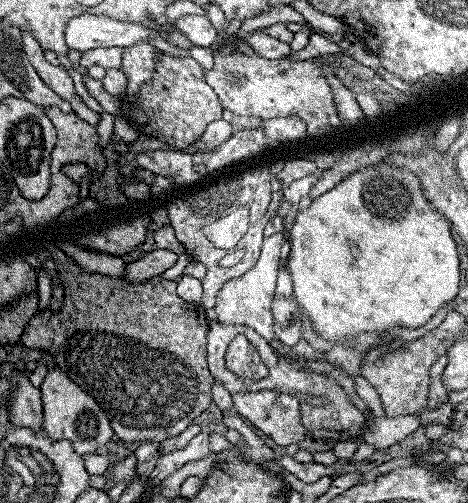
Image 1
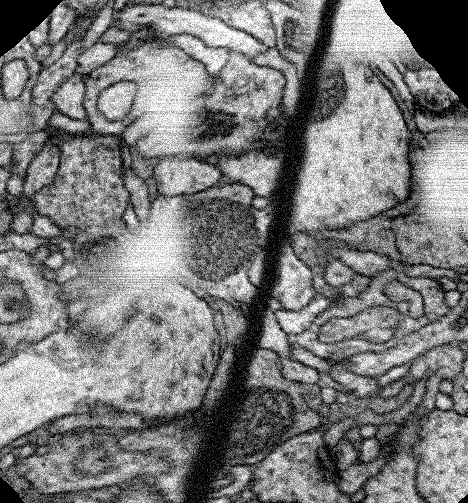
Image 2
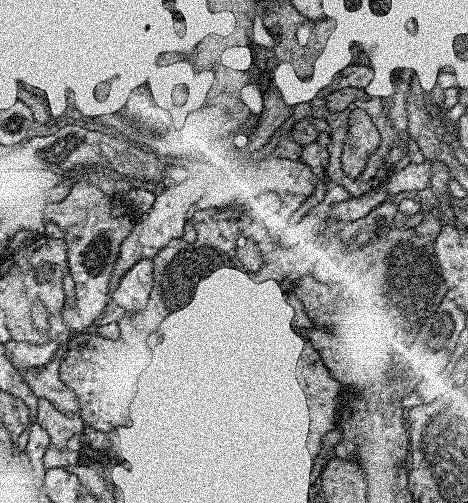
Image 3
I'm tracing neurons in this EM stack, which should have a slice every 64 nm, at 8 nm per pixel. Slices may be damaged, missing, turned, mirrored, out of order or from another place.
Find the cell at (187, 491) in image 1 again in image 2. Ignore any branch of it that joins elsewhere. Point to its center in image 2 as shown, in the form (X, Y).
(345, 454)

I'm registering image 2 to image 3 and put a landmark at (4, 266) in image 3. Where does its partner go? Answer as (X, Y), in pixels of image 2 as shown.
(152, 40)

